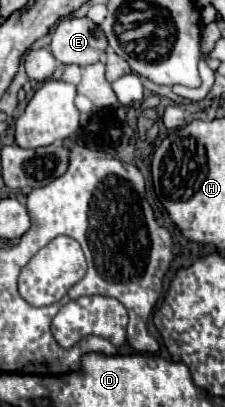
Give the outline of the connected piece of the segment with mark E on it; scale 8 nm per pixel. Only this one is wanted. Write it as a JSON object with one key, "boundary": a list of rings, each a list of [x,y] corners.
{"boundary":[[[62,18],[52,36],[52,54],[64,64],[94,64],[108,48],[104,32],[100,34],[88,18]]]}

